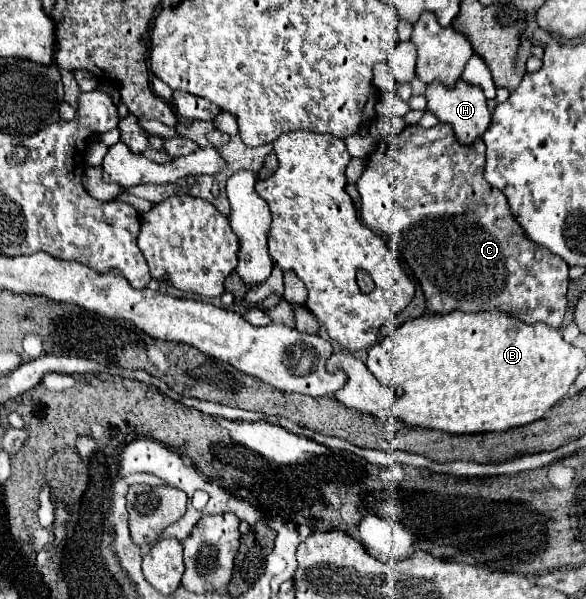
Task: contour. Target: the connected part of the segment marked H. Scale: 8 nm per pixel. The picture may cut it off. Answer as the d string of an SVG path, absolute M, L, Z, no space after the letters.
M464 81L456 83L456 87L452 91L448 91L446 87L440 87L440 83L430 83L426 87L426 101L428 101L428 111L434 113L442 123L448 123L454 129L454 135L462 145L468 145L468 143L474 143L476 139L480 139L492 123L492 115L486 107L486 97L484 97L482 89L468 85Z

